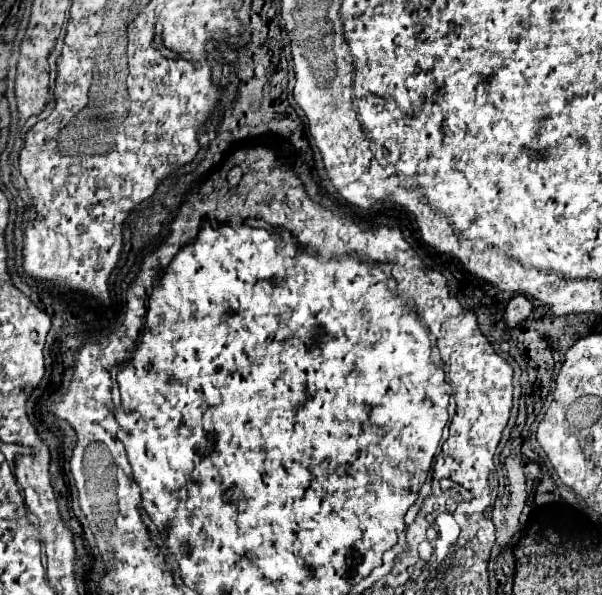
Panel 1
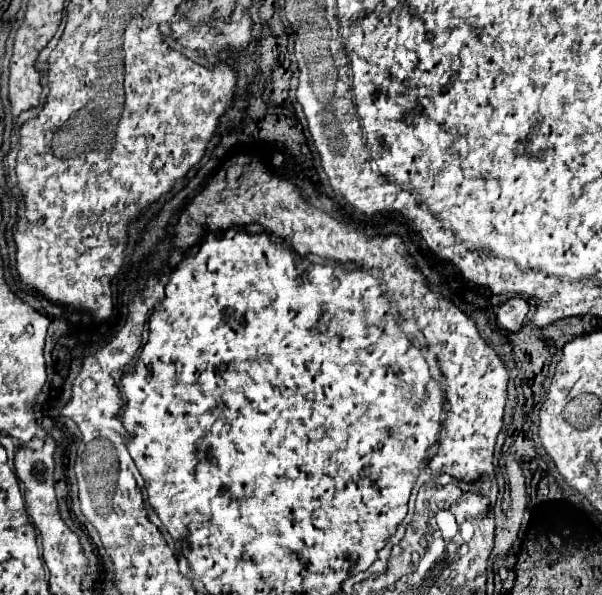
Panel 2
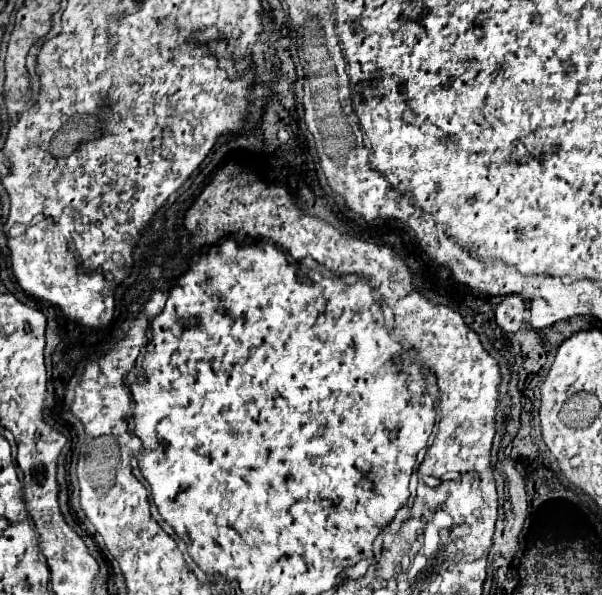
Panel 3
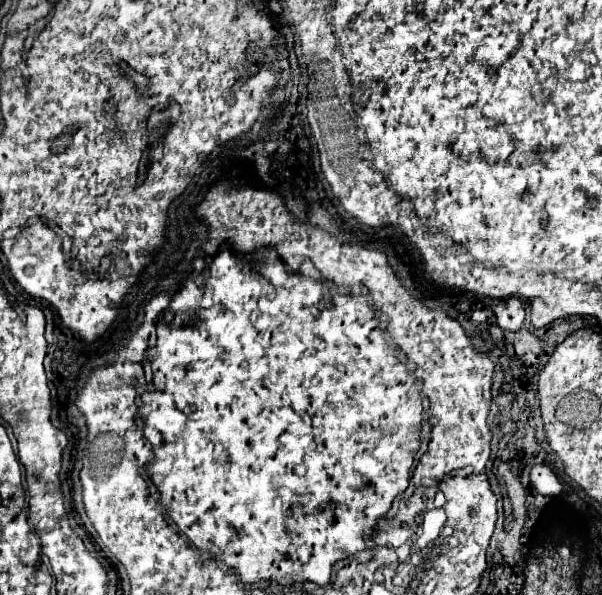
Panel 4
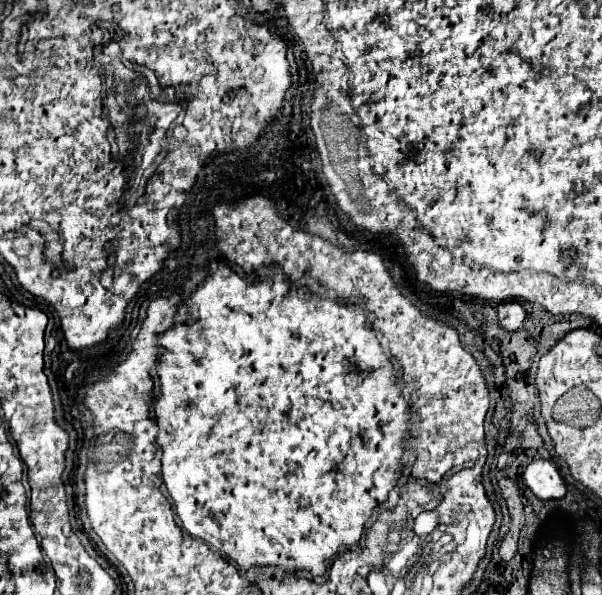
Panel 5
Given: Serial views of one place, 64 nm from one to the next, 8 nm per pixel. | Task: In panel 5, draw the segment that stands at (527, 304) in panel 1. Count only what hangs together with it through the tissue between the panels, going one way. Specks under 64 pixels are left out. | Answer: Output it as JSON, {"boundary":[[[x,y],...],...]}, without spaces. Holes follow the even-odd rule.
{"boundary":[[[502,302],[496,306],[496,312],[504,330],[518,330],[526,318],[526,312],[520,302]]]}

